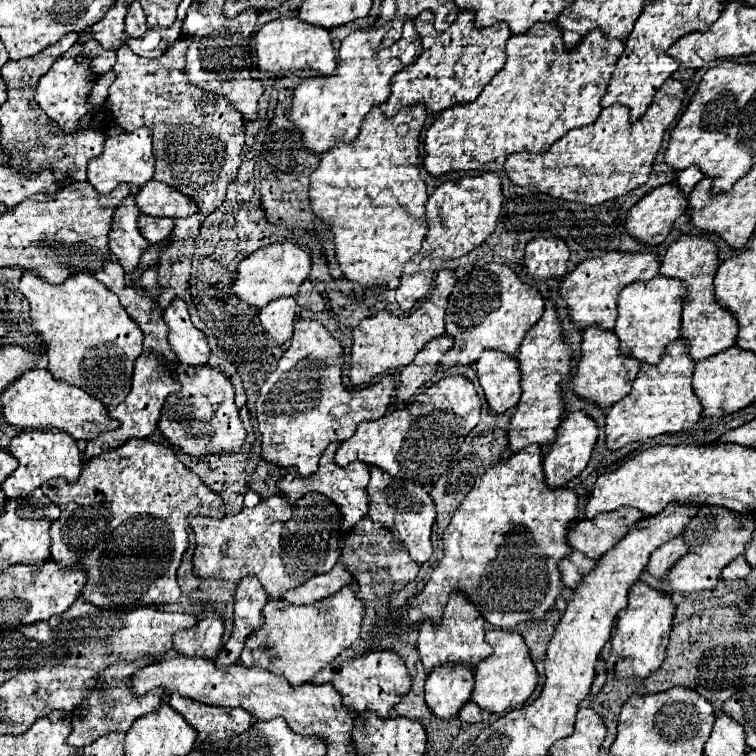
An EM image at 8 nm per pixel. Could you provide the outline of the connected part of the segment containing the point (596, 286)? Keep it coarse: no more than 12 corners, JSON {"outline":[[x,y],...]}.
{"outline":[[607,252],[561,280],[575,328],[611,330],[619,292],[659,274],[649,252]]}

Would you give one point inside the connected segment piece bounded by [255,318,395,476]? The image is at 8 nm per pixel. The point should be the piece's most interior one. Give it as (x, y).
(302, 407)

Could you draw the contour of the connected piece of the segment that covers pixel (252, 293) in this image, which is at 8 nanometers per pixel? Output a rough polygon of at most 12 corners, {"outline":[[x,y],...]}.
{"outline":[[293,242],[237,266],[231,294],[253,308],[295,296],[311,256]]}

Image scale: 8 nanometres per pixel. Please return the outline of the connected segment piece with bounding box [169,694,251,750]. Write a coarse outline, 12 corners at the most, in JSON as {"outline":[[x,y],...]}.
{"outline":[[179,694],[169,704],[203,748],[223,748],[251,728],[243,708],[207,706]]}

